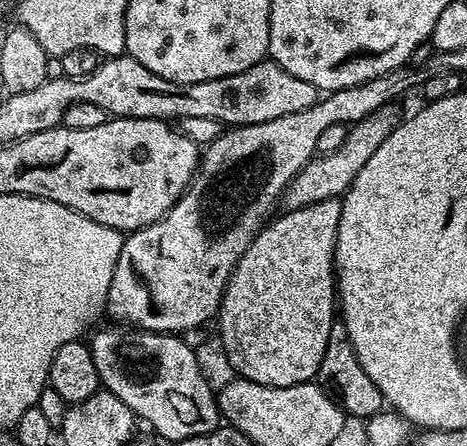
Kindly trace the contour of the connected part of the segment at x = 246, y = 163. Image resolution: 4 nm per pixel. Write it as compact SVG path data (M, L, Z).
M406 65L356 87L326 94L313 107L302 109L288 117L273 119L269 123L224 128L219 137L202 150L195 178L187 184L186 191L177 199L177 203L173 203L171 210L152 225L128 232L124 236L121 255L113 271L113 283L109 287L106 316L115 320L112 322L134 327L139 331L172 335L186 334L186 329L195 329L198 325L205 324L210 317L212 320L218 314L227 280L231 278L239 257L245 255L249 243L253 243L264 225L272 220L285 187L293 179L293 175L297 175L297 171L301 171L301 167L305 167L305 163L316 156L317 139L321 139L321 131L325 131L325 127L350 126L365 119L381 106L392 104L397 99L395 97L409 89L420 88L425 81L421 68Z

